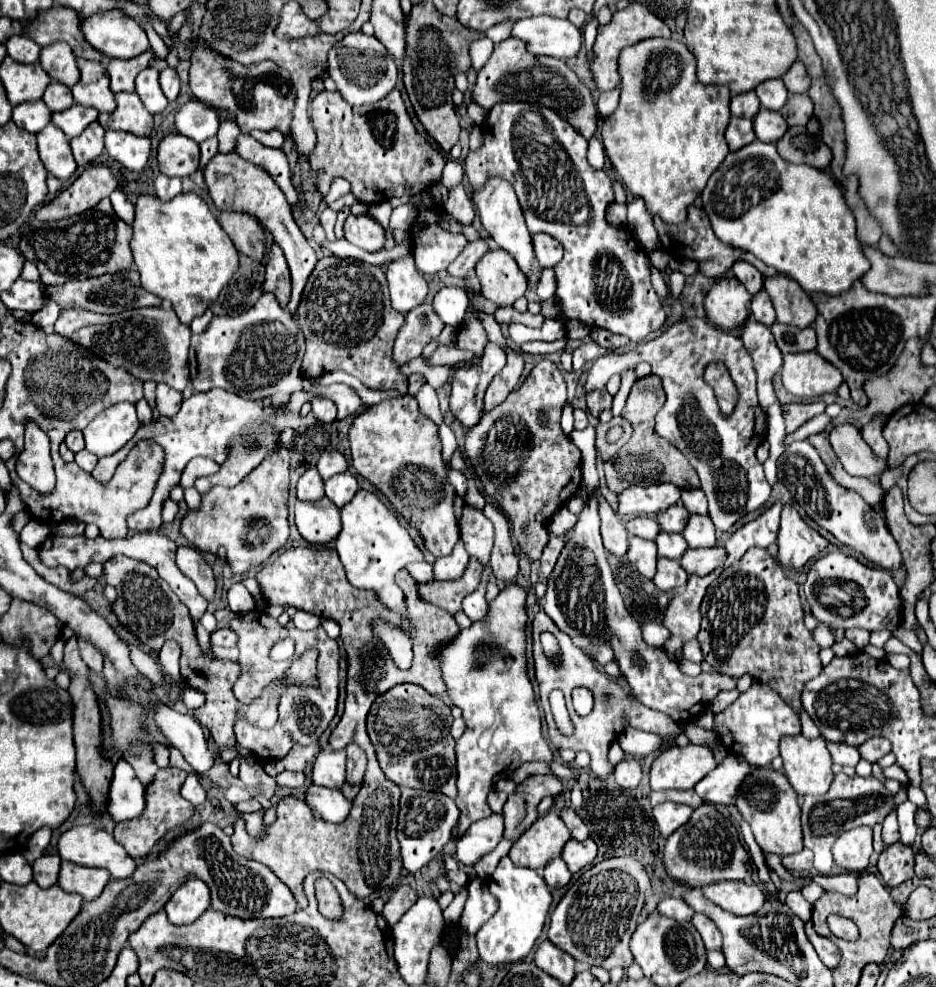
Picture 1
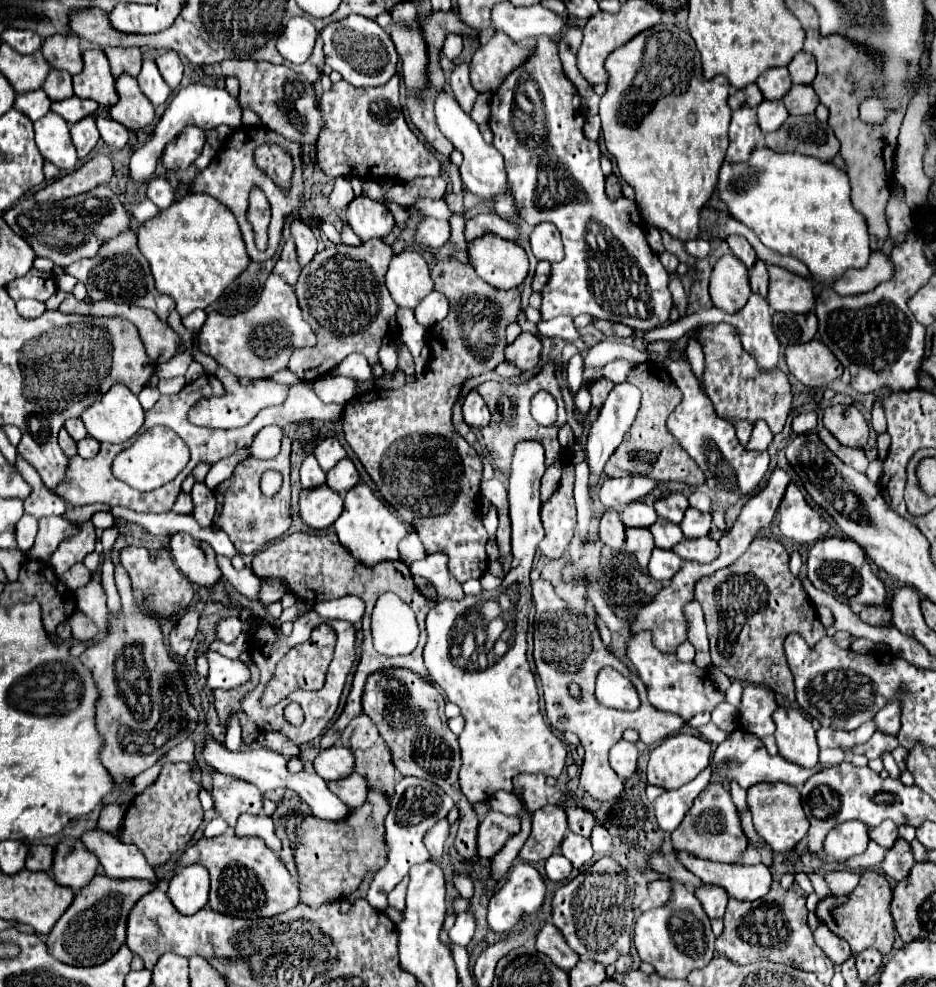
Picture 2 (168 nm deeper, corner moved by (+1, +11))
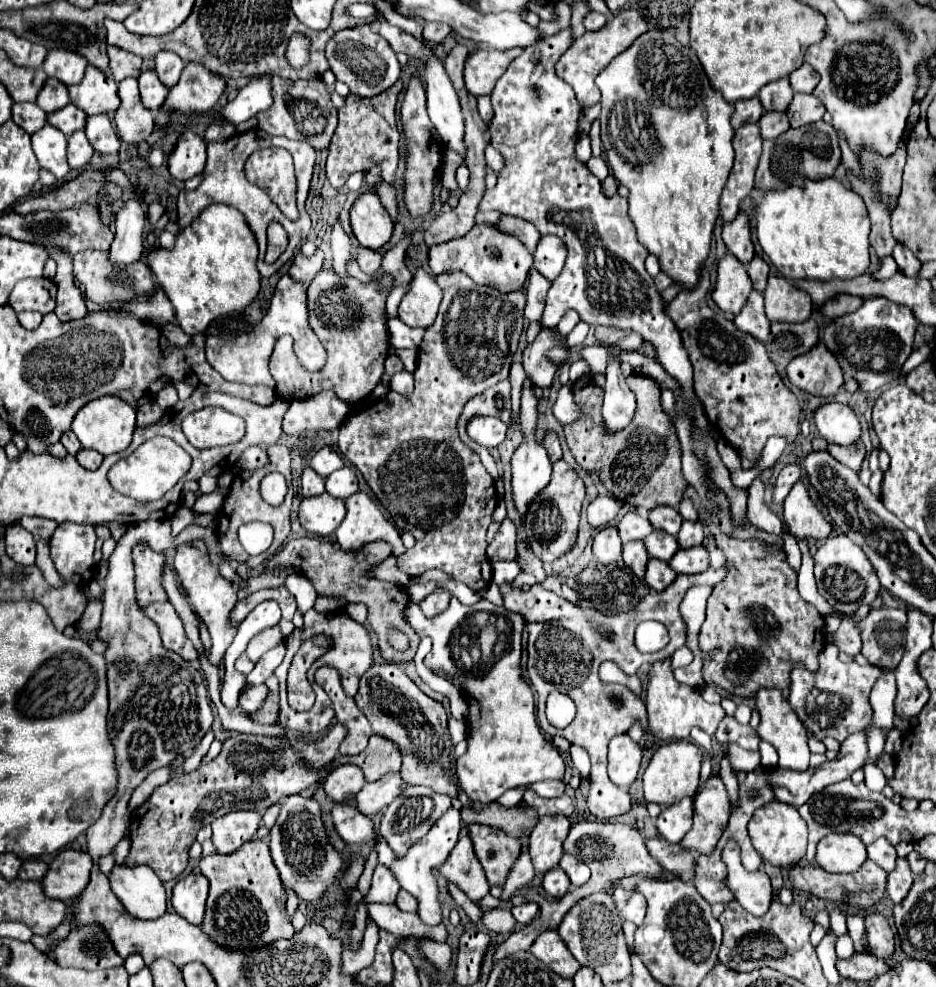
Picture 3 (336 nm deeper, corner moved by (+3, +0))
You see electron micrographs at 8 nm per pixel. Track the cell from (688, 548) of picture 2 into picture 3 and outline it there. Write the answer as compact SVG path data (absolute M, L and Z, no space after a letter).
M704 547L678 549L678 553L670 559L670 567L676 573L702 573L710 567L708 551Z

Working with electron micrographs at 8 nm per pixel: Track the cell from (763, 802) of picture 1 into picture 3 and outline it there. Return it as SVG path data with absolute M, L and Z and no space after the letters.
M770 801L762 805L760 809L754 811L750 823L748 823L748 833L752 839L754 849L762 855L764 861L770 861L776 867L794 867L804 855L806 855L806 821L802 821L800 813L796 807L780 803L780 801Z

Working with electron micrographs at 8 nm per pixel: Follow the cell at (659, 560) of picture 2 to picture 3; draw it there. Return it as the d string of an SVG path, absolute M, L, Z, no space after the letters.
M650 559L650 561L648 561L646 583L648 583L652 589L664 591L676 577L678 577L678 573L674 573L674 569L670 569L670 565L668 565L666 561L658 561L658 559Z

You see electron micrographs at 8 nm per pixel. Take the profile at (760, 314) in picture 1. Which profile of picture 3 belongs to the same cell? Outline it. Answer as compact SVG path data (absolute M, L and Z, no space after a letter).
M754 255L754 259L748 263L748 275L750 275L750 281L754 285L754 289L758 293L764 293L766 289L766 279L768 279L768 271L770 267L766 265L766 261L758 255Z

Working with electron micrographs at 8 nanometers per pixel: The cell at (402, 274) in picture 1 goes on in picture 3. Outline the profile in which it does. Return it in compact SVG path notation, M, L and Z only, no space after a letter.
M418 267L410 281L408 293L400 301L398 315L408 327L418 327L418 325L428 327L432 325L438 313L440 301L442 301L442 289L422 267Z

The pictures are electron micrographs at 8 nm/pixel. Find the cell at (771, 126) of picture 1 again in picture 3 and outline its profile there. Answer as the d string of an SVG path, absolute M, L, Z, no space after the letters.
M764 111L758 125L760 125L760 133L764 139L774 139L790 127L784 111Z

